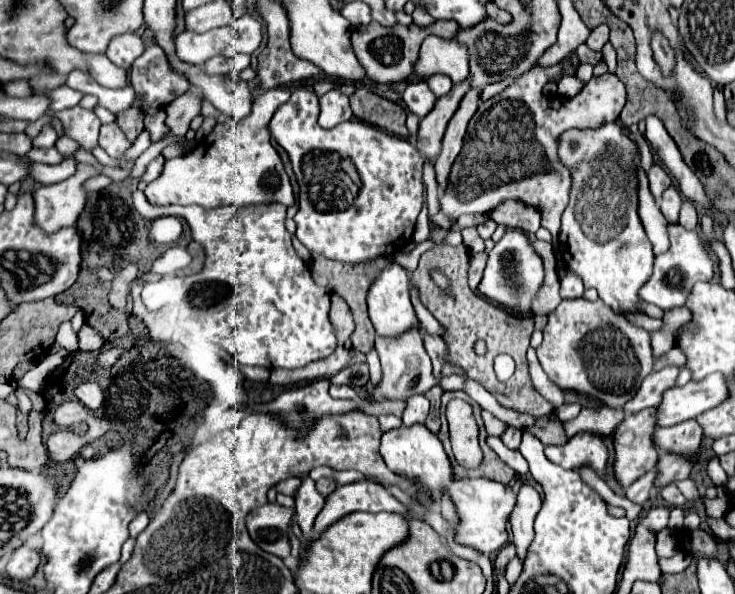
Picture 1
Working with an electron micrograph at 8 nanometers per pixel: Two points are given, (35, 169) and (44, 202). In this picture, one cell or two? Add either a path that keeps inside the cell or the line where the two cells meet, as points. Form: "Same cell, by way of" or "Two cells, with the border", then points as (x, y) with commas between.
Two cells, with the border (37, 186), (54, 184), (66, 180), (67, 178), (69, 178), (69, 176), (72, 176), (75, 173), (76, 165), (78, 163)

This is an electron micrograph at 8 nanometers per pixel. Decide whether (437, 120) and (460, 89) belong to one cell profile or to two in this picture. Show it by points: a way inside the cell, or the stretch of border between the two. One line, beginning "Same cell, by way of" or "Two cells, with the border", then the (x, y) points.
Same cell, by way of (449, 105)

